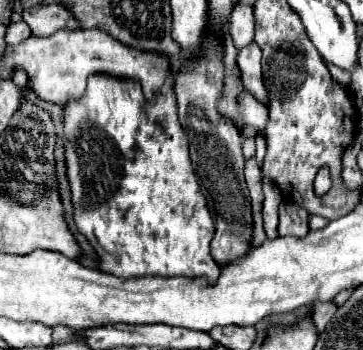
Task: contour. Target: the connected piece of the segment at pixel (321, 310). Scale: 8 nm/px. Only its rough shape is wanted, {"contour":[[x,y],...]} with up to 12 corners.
{"contour":[[333,300],[313,306],[313,320],[319,332],[333,318]]}

